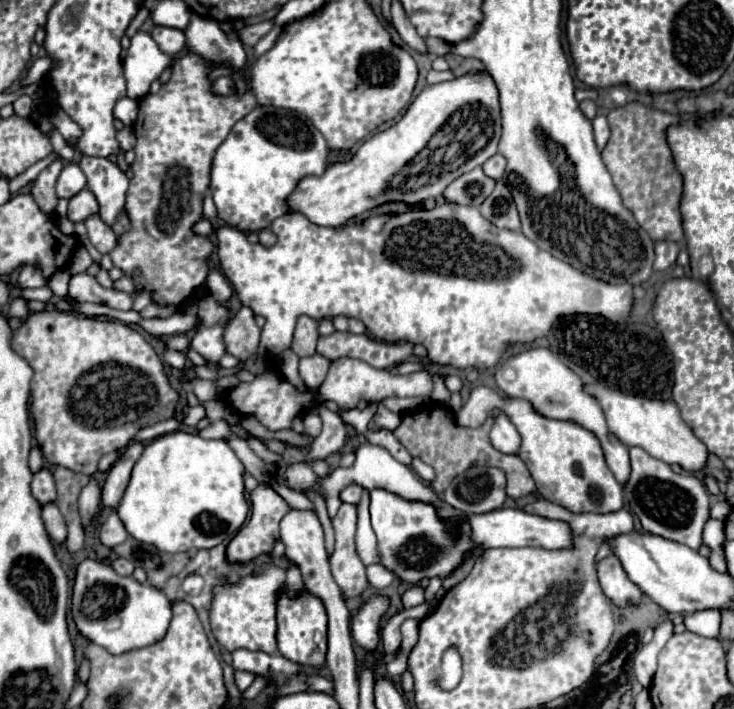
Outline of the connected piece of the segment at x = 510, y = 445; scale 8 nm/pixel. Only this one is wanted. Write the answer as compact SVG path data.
M497 414L495 422L491 426L491 444L505 452L505 454L519 454L519 444L521 444L521 436L517 432L517 428L513 426L513 422L505 416L505 414Z

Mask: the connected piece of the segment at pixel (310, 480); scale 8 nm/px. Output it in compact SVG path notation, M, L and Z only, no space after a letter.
M304 462L287 466L282 479L285 484L299 492L305 488L317 488L317 474Z

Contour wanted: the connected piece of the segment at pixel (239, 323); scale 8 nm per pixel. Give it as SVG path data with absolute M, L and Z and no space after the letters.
M241 308L229 322L223 334L225 352L233 354L237 360L247 360L257 354L261 330L253 320L253 312L249 308Z

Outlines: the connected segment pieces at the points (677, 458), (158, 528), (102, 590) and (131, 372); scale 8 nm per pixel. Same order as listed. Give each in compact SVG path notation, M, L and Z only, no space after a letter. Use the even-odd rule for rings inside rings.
M599 382L583 384L583 390L597 398L597 402L603 408L609 432L615 434L625 446L641 446L649 456L659 458L667 464L679 464L687 472L697 472L705 468L707 448L705 444L701 444L701 440L693 436L691 428L681 420L675 402L629 396L619 390L601 386Z
M189 432L159 436L145 446L143 456L137 460L117 514L135 540L151 544L163 552L175 554L191 548L213 548L221 542L229 542L247 520L249 502L245 498L245 466L223 440L205 440Z
M83 560L75 574L71 614L73 614L73 620L79 628L79 632L85 638L95 642L97 646L107 648L111 654L123 654L123 652L151 646L165 636L169 622L171 622L171 600L161 590L139 584L131 576L117 576L117 572L113 572L113 568L107 564L101 564L97 560Z
M59 310L33 312L17 330L13 330L11 348L25 358L35 372L31 378L29 412L35 422L37 444L45 460L53 466L95 476L97 462L103 454L125 448L141 428L175 416L179 394L169 384L163 362L145 338L123 322L85 318Z

